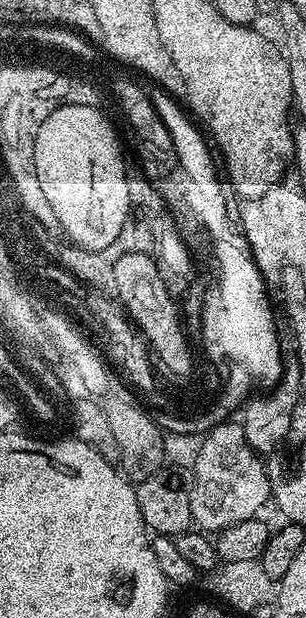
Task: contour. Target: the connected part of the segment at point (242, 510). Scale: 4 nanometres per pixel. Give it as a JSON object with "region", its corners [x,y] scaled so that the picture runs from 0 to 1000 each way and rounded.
{"region":[[[706,688],[680,694],[676,704],[601,706],[569,699],[569,709],[549,712],[556,738],[565,743],[624,744],[637,754],[644,788],[631,788],[627,846],[637,854],[673,862],[709,862],[758,850],[784,850],[784,843],[810,843],[846,832],[843,827],[889,807],[889,769],[869,764],[859,738],[824,728],[797,707],[797,696],[775,691],[722,691]]]}

